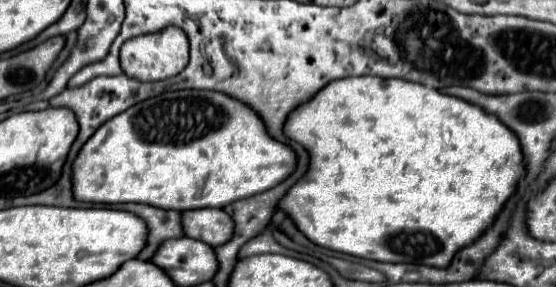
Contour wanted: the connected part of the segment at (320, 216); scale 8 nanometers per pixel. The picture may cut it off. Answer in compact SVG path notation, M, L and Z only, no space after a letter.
M347 77L331 81L311 103L305 103L301 109L295 109L287 123L285 133L293 141L299 141L309 153L311 153L311 165L309 173L287 193L287 199L279 203L281 209L285 209L299 231L305 233L307 239L311 239L315 245L327 247L331 251L373 259L373 261L387 261L387 263L421 263L429 267L449 267L455 253L463 247L475 243L495 221L495 217L501 213L509 197L517 191L519 181L525 177L525 163L523 163L523 151L519 145L519 137L501 123L495 115L483 111L481 107L475 107L473 103L467 103L459 97L443 95L437 89L403 81L403 79L381 79L381 77Z

